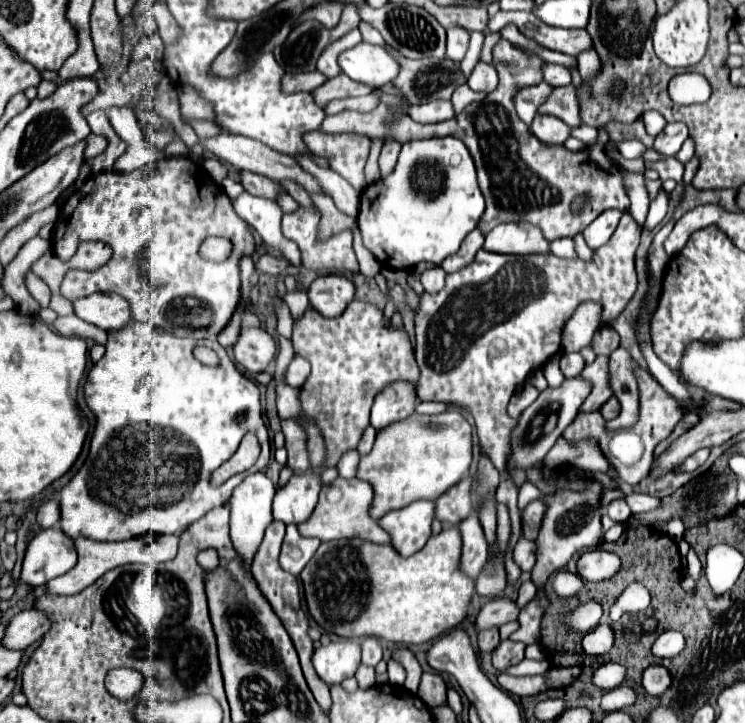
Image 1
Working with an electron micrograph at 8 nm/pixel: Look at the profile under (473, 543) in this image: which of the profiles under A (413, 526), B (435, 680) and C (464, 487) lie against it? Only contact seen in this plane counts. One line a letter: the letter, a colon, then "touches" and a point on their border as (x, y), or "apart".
A: apart
B: apart
C: touches (465, 518)

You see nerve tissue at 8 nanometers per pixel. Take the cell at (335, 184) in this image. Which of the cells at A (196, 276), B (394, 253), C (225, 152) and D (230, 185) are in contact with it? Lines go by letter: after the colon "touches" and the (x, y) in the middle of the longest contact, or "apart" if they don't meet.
A: apart
B: touches (358, 205)
C: touches (308, 173)
D: apart

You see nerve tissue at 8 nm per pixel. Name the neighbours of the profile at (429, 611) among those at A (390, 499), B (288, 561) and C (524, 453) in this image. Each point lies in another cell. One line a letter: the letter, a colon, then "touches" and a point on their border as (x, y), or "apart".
A: apart
B: touches (310, 560)
C: apart

